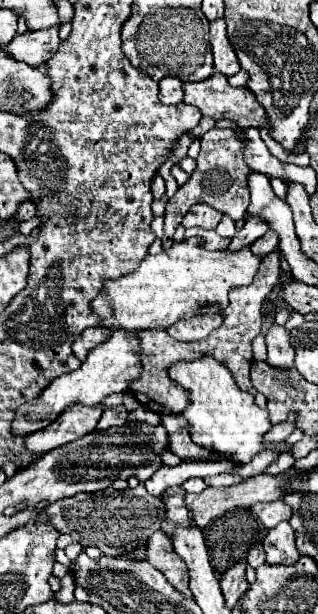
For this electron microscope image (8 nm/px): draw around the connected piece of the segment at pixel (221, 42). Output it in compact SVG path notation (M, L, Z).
M217 19L211 21L211 31L209 31L211 39L211 49L213 49L213 57L215 57L215 71L221 71L223 75L235 75L241 65L237 63L237 55L227 39L227 31L225 31L225 21Z

